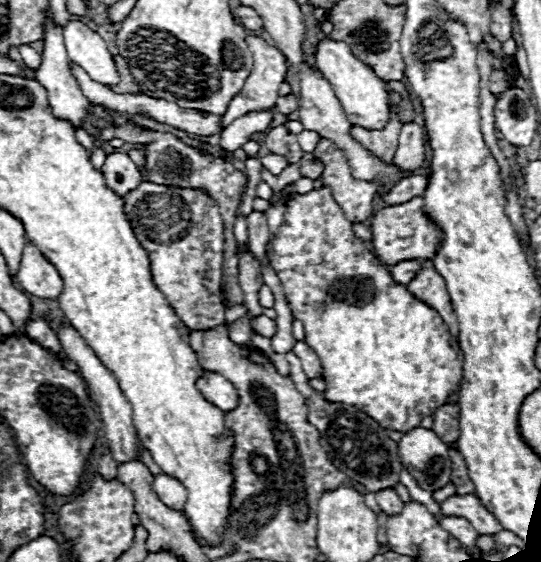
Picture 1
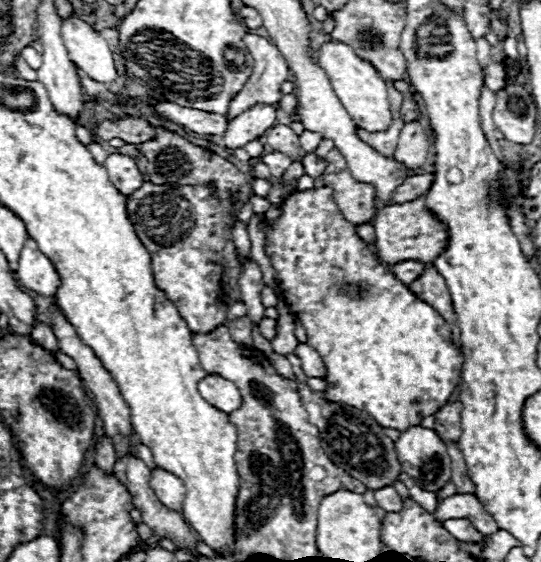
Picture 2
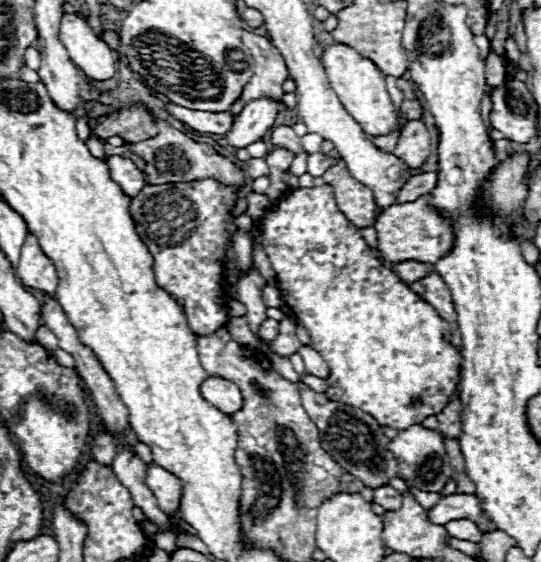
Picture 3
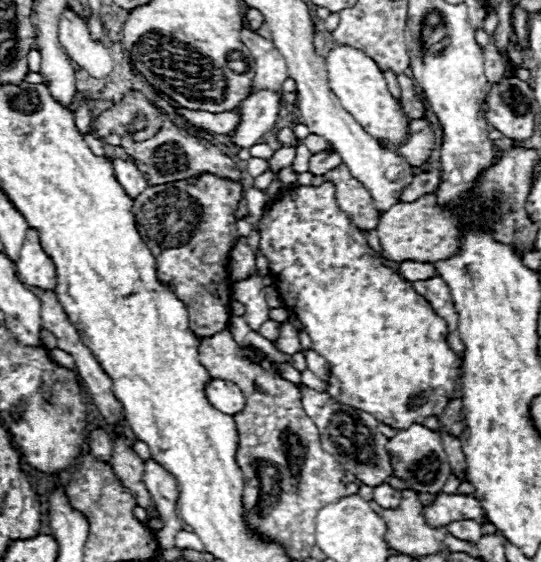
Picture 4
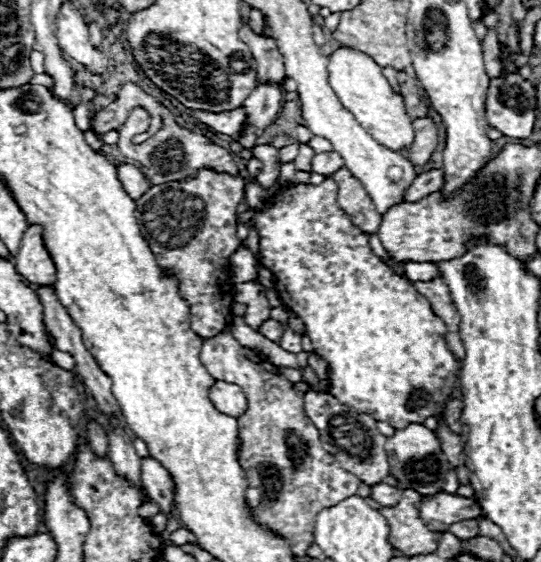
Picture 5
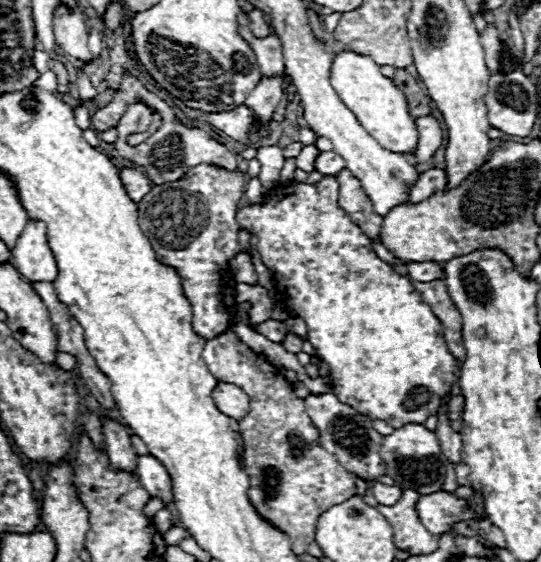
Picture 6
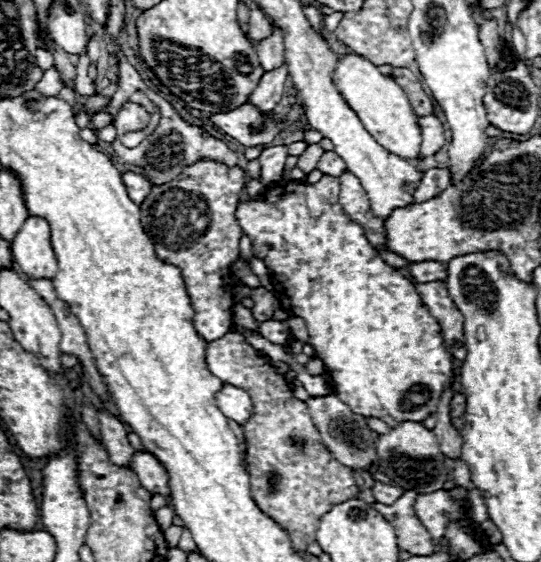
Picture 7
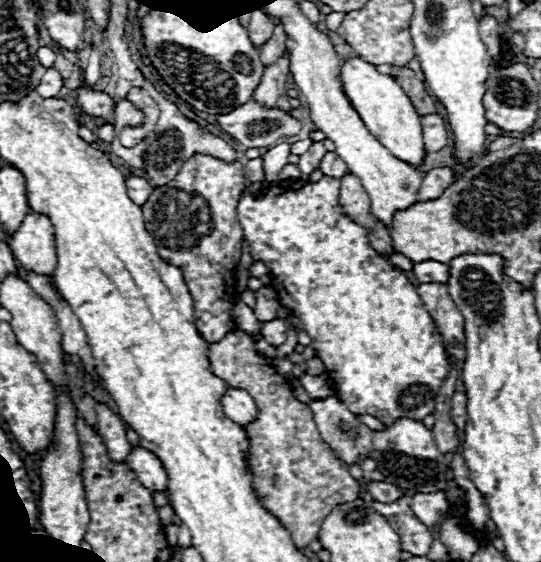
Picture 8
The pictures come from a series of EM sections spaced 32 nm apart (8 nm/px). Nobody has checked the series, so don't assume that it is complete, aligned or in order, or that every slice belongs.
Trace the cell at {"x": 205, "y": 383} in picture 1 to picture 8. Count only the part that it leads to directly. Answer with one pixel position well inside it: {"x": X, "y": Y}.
{"x": 240, "y": 407}

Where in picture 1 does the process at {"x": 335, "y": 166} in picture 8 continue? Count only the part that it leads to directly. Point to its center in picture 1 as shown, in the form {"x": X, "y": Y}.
{"x": 310, "y": 168}

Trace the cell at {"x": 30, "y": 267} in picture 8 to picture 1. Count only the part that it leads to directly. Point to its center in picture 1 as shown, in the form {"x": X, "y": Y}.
{"x": 37, "y": 275}

